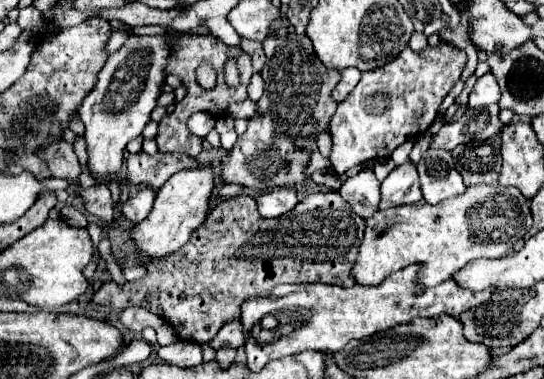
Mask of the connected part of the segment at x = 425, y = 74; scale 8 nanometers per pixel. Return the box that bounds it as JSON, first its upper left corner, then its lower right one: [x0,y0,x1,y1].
[330,42,464,176]

